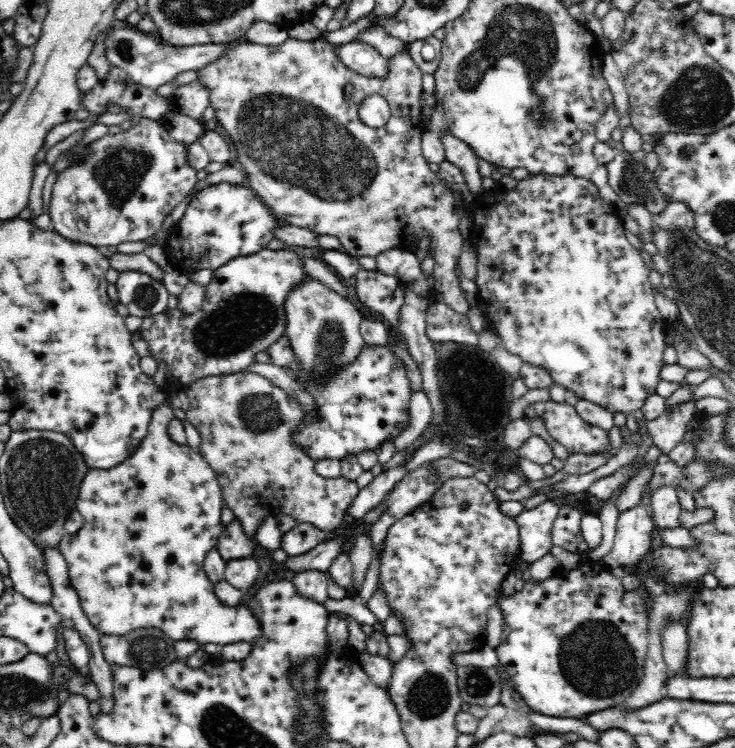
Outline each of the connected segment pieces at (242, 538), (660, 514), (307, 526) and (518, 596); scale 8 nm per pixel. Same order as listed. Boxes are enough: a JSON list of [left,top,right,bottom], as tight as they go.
[[216,519,254,561],[650,484,682,528],[280,523,326,556],[494,560,650,718]]

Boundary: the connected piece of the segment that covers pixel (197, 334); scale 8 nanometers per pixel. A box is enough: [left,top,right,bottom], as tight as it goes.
[135,249,310,397]

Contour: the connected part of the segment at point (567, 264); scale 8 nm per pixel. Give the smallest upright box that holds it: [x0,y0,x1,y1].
[471,175,669,414]

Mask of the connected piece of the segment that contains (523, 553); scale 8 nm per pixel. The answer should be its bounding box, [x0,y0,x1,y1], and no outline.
[515,499,560,563]

